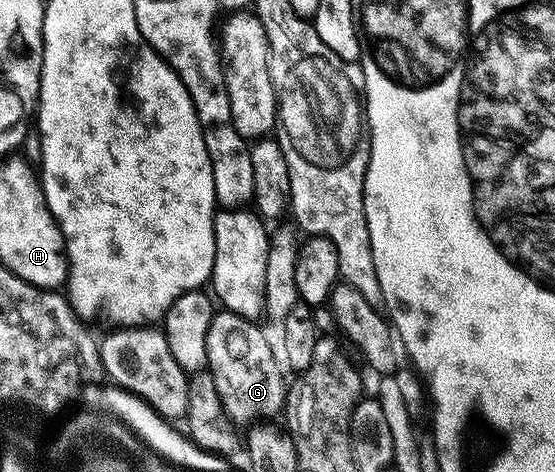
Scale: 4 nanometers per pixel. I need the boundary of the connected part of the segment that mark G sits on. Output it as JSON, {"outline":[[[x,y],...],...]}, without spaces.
{"outline":[[[216,311],[209,323],[209,335],[205,339],[207,363],[213,375],[213,383],[217,383],[217,391],[223,397],[228,417],[239,427],[258,419],[274,418],[271,417],[274,413],[282,414],[289,392],[289,386],[283,382],[284,370],[277,360],[276,350],[275,353],[271,350],[266,335],[259,327],[248,317]]]}

